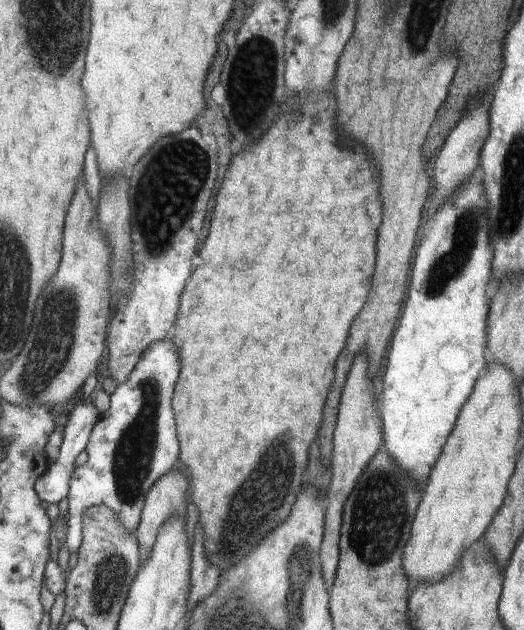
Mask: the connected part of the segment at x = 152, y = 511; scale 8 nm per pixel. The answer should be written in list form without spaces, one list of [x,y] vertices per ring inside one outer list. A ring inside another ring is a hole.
[[[178,466],[172,468],[155,484],[155,488],[147,491],[147,508],[143,509],[143,524],[139,525],[137,536],[141,558],[146,560],[151,547],[154,547],[158,530],[166,523],[167,519],[177,515],[185,519],[185,504],[187,504],[187,488],[189,482],[183,476]]]

